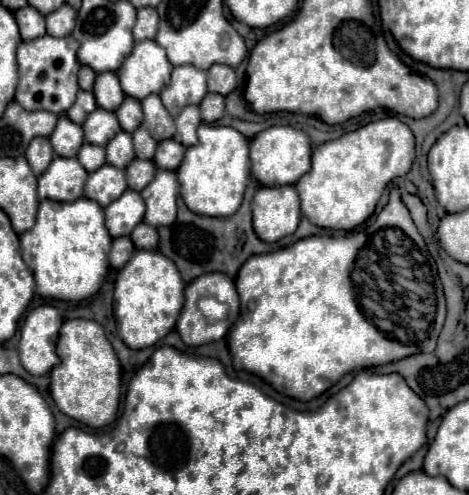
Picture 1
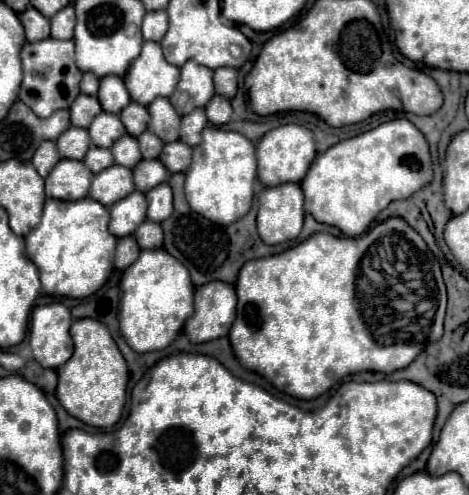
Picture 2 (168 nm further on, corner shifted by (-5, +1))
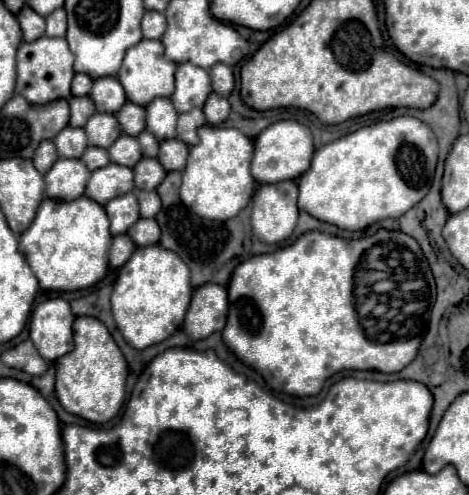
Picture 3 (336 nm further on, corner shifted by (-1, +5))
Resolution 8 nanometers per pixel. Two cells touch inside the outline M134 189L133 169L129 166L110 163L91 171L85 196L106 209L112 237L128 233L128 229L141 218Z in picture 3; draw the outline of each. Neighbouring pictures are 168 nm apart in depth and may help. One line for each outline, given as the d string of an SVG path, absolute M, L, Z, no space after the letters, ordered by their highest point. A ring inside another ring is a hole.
M110 163L108 166L91 171L85 188L85 196L105 206L118 195L126 194L134 189L133 169L129 166Z
M133 191L113 198L106 203L107 218L109 218L109 230L112 237L128 233L128 229L139 220L139 202Z

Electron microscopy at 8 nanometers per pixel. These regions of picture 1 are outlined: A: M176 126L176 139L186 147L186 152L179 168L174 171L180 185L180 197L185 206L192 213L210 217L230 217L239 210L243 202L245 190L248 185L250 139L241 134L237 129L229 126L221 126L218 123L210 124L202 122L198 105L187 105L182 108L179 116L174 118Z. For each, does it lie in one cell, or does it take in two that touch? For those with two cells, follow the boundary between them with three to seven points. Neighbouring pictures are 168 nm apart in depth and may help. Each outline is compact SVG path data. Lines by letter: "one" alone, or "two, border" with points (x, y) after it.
A: two, border (202, 122), (196, 129), (197, 141), (186, 147)

